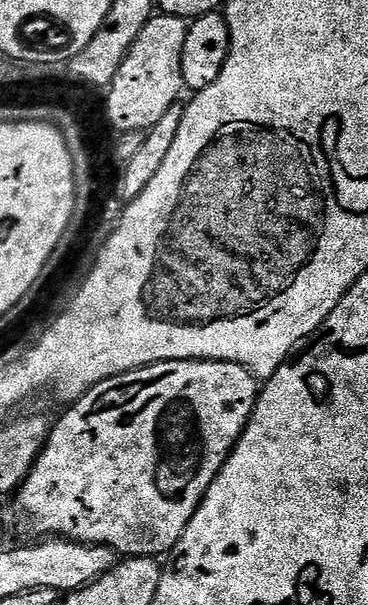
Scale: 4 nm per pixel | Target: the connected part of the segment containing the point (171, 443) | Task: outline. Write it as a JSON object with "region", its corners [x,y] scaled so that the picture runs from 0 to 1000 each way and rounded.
{"region":[[[484,595],[481,598],[432,598],[416,605],[391,605],[380,612],[356,612],[340,618],[323,618],[310,621],[299,628],[277,628],[255,641],[245,641],[223,656],[204,660],[193,666],[196,671],[177,681],[174,688],[149,699],[141,709],[141,716],[133,719],[130,732],[120,737],[120,744],[109,750],[109,757],[98,762],[98,769],[90,770],[82,782],[65,798],[54,803],[49,812],[49,825],[54,823],[54,836],[76,848],[76,863],[92,874],[109,881],[109,886],[149,886],[158,889],[188,889],[196,896],[239,896],[250,902],[299,902],[323,917],[356,919],[364,922],[424,922],[438,919],[435,916],[465,917],[476,911],[478,901],[495,893],[495,886],[505,879],[516,860],[527,853],[527,846],[543,838],[543,830],[552,828],[573,802],[582,800],[582,793],[603,774],[614,767],[622,754],[630,750],[630,744],[639,742],[655,722],[663,719],[663,711],[674,706],[674,698],[685,693],[685,684],[693,681],[696,669],[701,666],[701,626],[671,605],[658,602],[636,602],[633,598],[557,598],[552,595],[535,595],[527,598],[508,598],[505,595]]]}

